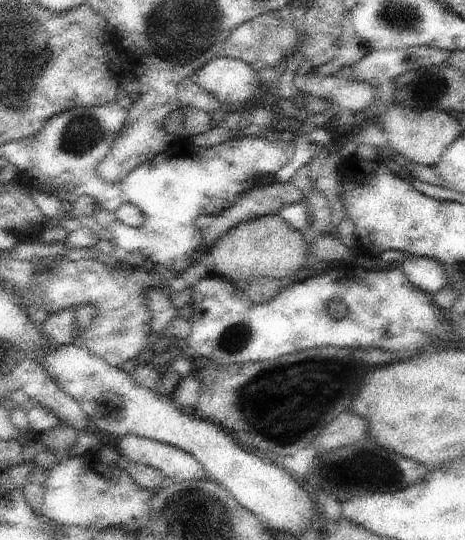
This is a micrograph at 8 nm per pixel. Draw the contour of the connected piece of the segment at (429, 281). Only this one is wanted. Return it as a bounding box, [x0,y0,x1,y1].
[399,254,449,294]

